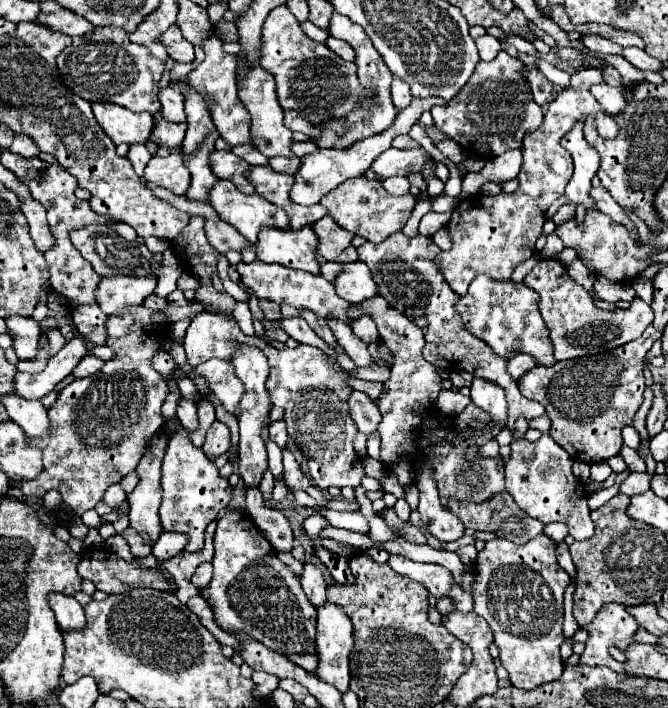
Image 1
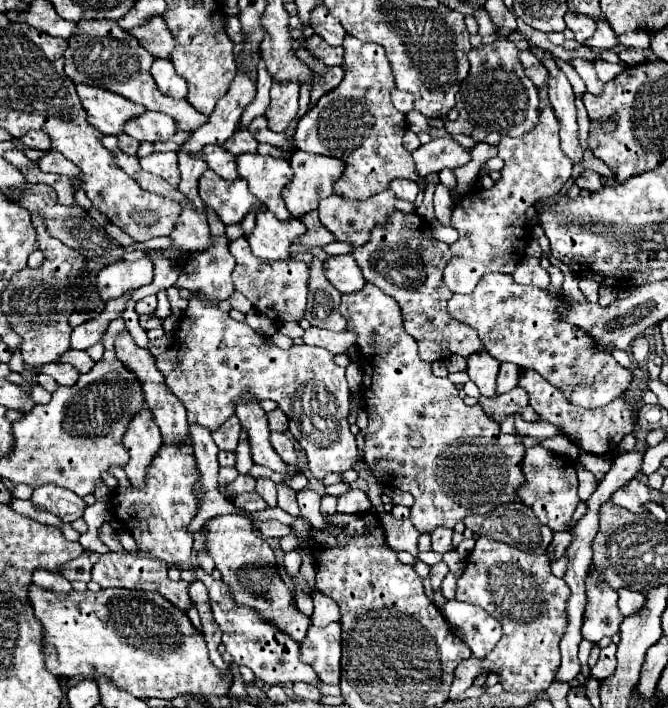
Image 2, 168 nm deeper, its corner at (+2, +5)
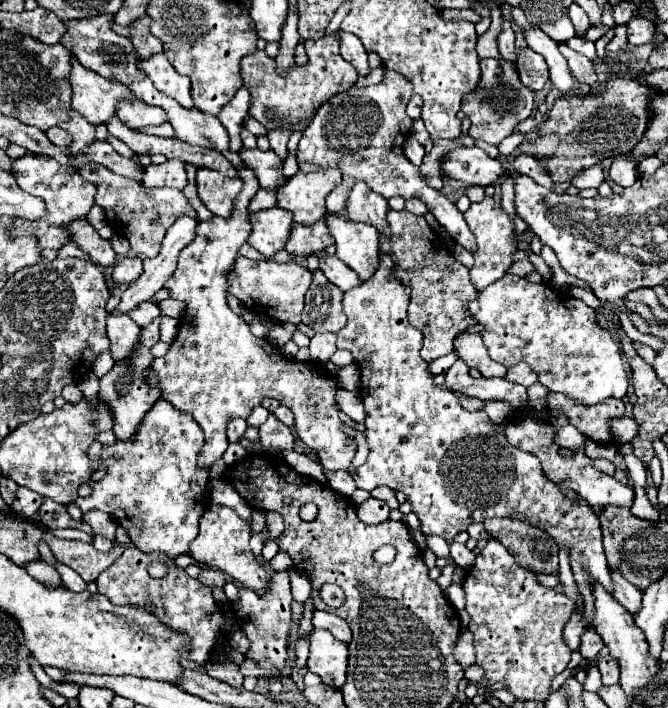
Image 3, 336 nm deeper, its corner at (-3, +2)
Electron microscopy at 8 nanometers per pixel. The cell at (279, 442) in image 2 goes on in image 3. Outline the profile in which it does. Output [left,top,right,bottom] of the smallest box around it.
[259,415,295,451]

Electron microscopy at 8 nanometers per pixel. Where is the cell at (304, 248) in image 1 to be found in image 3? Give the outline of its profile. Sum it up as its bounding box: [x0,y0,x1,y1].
[249,207,293,259]

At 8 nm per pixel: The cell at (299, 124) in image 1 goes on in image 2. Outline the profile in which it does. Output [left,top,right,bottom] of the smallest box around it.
[266,82,300,132]

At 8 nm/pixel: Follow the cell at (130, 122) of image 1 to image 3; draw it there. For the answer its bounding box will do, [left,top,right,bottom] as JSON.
[71,59,133,125]

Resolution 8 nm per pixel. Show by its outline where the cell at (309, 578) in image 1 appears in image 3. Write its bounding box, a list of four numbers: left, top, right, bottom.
[311,611,351,643]

